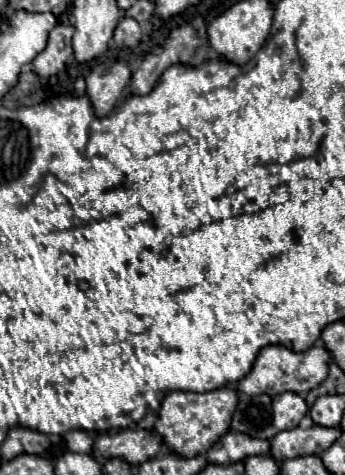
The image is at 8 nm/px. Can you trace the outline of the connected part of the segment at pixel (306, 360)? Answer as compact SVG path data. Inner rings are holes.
M267 345L259 351L253 369L235 385L235 389L247 395L261 395L261 393L279 395L285 391L305 393L315 389L327 377L329 371L327 361L329 361L329 351L323 345L315 345L303 353L295 353L283 345Z

